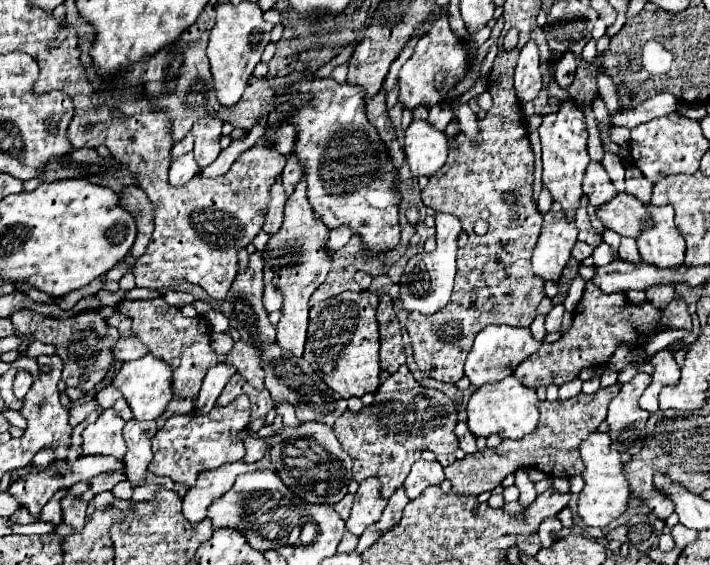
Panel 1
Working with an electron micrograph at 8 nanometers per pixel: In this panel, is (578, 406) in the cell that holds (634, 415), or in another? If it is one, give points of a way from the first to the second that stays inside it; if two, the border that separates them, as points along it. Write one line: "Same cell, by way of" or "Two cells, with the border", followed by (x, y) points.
Two cells, with the border (606, 421), (609, 403), (611, 403), (611, 401), (618, 395), (621, 386)

